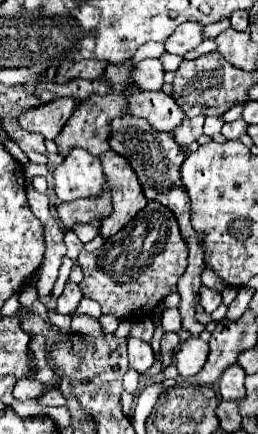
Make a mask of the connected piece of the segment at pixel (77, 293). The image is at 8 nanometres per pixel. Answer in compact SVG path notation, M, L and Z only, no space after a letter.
M67 280L63 294L57 298L57 310L59 310L61 314L71 314L71 312L77 308L77 304L79 304L81 298L83 298L81 288L79 288L75 282Z

